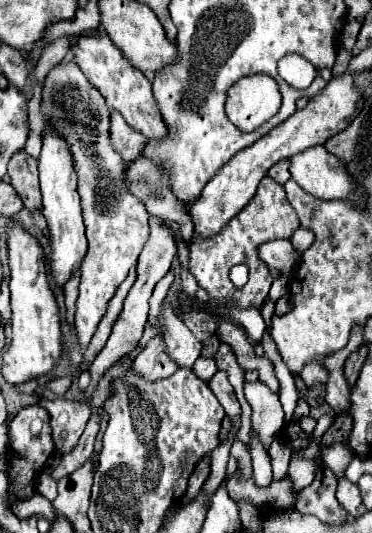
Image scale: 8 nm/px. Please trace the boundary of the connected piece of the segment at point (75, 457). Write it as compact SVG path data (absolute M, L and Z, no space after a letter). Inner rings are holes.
M92 414L92 416L90 416L90 420L88 420L88 424L86 424L86 430L84 430L84 434L82 434L76 450L70 452L70 454L66 454L64 460L60 462L60 466L56 466L56 468L52 470L52 478L54 478L56 482L58 482L60 478L72 474L78 466L82 466L82 464L92 456L92 452L94 452L94 440L96 440L96 436L98 436L98 432L100 432L100 420L102 420L102 414Z

